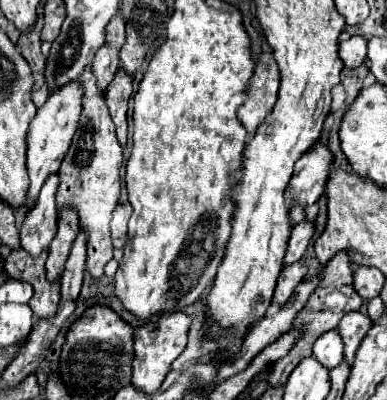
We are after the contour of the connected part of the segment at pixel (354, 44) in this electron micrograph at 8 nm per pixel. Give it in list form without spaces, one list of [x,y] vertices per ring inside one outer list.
[[[351,36],[349,40],[339,44],[339,58],[343,60],[345,68],[361,66],[365,56],[367,56],[367,38],[365,36]]]

